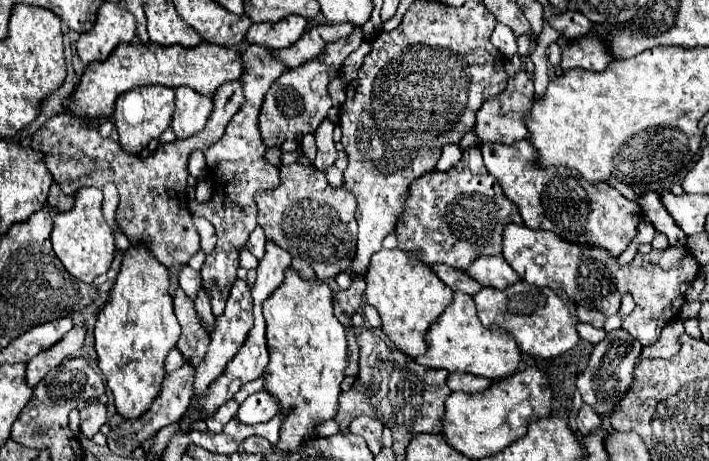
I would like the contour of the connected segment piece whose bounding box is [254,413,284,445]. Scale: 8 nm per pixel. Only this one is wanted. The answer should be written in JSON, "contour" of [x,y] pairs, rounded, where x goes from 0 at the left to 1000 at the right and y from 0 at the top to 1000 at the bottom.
{"contour":[[[398,896],[395,900],[389,900],[386,909],[381,909],[381,913],[375,913],[375,918],[370,918],[370,922],[361,922],[358,926],[358,944],[370,944],[370,948],[375,948],[384,965],[389,961],[389,935],[395,931],[395,922],[398,922]]]}

